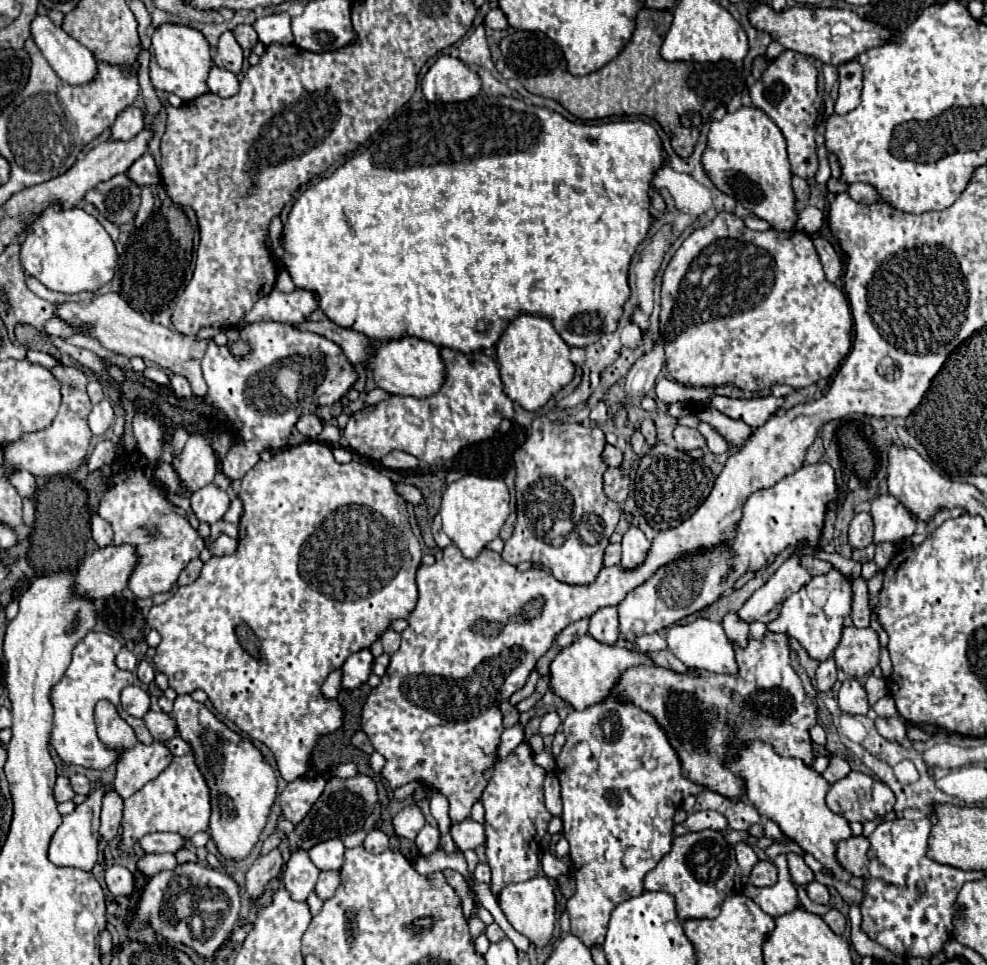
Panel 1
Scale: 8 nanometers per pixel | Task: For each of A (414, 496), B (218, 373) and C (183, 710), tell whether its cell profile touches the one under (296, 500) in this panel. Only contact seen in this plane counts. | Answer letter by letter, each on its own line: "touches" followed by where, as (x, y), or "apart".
A: touches (399, 492)
B: touches (249, 469)
C: touches (184, 693)

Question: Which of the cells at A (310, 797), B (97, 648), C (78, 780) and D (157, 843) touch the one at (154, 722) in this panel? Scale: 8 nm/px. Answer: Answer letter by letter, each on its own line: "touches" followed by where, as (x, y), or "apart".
A: apart
B: touches (147, 729)
C: apart
D: apart

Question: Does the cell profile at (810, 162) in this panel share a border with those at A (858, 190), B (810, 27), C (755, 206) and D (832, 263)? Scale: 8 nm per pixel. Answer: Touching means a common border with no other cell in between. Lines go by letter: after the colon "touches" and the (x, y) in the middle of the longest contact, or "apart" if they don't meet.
A: apart
B: touches (803, 53)
C: touches (779, 129)
D: apart

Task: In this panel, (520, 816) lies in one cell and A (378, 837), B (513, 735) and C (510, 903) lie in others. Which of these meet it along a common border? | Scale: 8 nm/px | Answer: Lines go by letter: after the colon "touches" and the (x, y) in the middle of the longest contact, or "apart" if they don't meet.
A: apart
B: touches (511, 752)
C: touches (516, 882)

